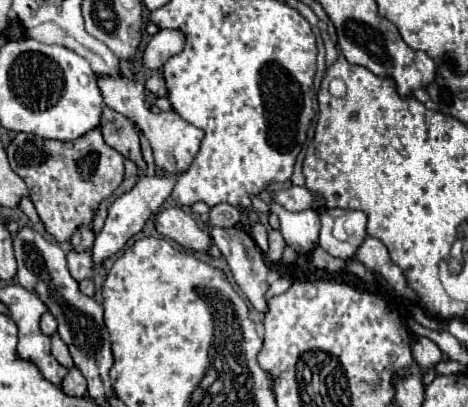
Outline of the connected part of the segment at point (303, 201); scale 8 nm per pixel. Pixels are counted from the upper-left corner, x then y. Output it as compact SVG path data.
M293 186L289 190L281 190L273 196L273 200L277 204L281 204L283 208L287 208L289 212L301 212L301 210L307 210L311 208L313 204L313 196L309 194L309 190L305 188L299 188L299 186Z

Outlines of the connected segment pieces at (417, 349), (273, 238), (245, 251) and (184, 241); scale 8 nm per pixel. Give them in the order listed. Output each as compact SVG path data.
M417 338L415 342L413 342L413 358L415 358L415 362L427 372L427 370L431 370L439 360L441 360L441 356L443 356L443 352L439 350L439 346L435 344L435 342L431 342L429 338Z
M273 230L269 234L269 254L267 254L267 262L279 262L281 260L281 254L283 254L283 248L285 248L285 240L281 236L279 230Z
M233 226L233 228L211 228L209 234L211 234L213 242L217 244L217 248L221 250L221 254L225 256L225 260L229 262L235 282L239 284L239 288L243 290L243 294L249 298L249 302L253 304L253 308L255 308L257 312L267 312L265 292L269 290L269 284L267 284L269 268L265 266L265 256L263 256L263 252L259 254L259 246L253 242L253 238L251 238L245 230L235 228L235 226Z
M173 206L173 208L161 208L155 218L153 218L155 230L171 240L175 240L177 244L191 248L191 250L201 250L207 252L211 238L207 232L203 232L197 222L185 214L181 208Z

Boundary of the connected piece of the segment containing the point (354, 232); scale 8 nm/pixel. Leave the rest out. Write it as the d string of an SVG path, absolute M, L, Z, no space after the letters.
M325 210L319 214L319 218L321 218L319 246L335 258L349 260L365 240L365 214L361 214L359 210Z

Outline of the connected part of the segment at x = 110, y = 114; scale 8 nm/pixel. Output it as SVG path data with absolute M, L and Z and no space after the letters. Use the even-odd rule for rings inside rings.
M105 108L103 116L101 116L101 132L105 142L115 148L119 154L123 154L125 158L133 160L141 170L145 170L145 160L141 156L141 148L139 148L139 134L135 130L135 124L125 118L123 114Z

